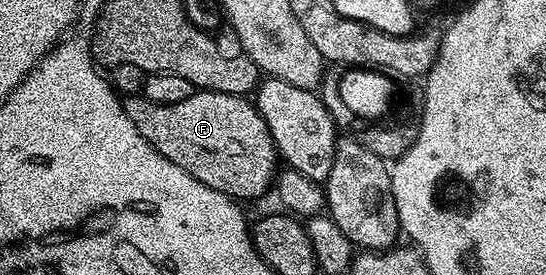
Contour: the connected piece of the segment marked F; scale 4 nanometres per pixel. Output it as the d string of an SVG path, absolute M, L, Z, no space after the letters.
M197 90L190 94L190 98L173 104L150 102L143 94L124 96L123 102L126 118L134 122L134 130L138 130L138 134L142 134L142 138L146 138L146 142L150 142L150 146L154 146L154 150L162 154L162 158L170 158L174 166L182 166L182 170L198 178L198 182L232 197L237 202L252 200L255 196L262 195L267 188L269 191L273 187L278 173L276 143L262 114L248 96Z

